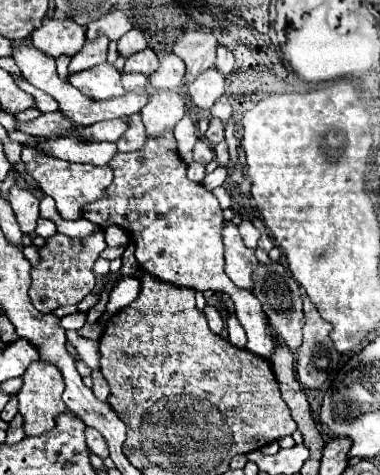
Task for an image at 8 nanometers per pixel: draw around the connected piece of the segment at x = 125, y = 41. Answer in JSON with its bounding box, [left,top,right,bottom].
[117,27,147,59]

